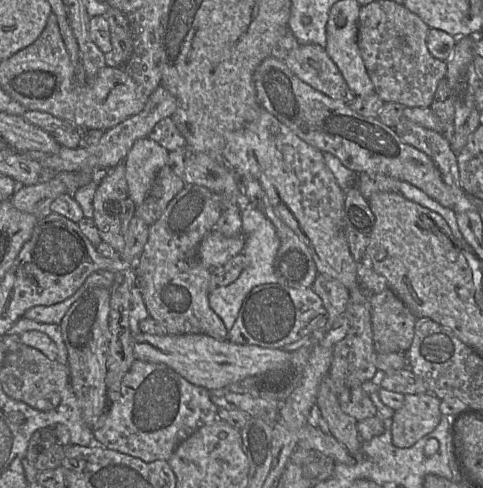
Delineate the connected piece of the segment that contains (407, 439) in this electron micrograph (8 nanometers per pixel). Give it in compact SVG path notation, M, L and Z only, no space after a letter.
M431 392L406 394L402 406L391 418L392 443L399 448L413 446L439 424L441 400Z

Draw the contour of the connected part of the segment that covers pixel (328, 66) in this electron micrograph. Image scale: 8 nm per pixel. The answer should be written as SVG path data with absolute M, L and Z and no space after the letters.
M299 44L279 55L293 74L315 90L347 104L355 99L356 95L322 46Z

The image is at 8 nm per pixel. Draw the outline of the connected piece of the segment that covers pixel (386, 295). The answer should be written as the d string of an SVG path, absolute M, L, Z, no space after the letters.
M390 289L369 294L376 353L405 354L413 341L416 315Z

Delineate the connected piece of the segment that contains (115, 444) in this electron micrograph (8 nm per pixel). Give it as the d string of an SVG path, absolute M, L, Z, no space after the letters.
M135 359L122 379L115 399L109 403L100 422L93 426L92 433L102 448L140 458L144 462L167 461L181 442L203 425L217 419L217 410L206 388L188 382L165 364Z

